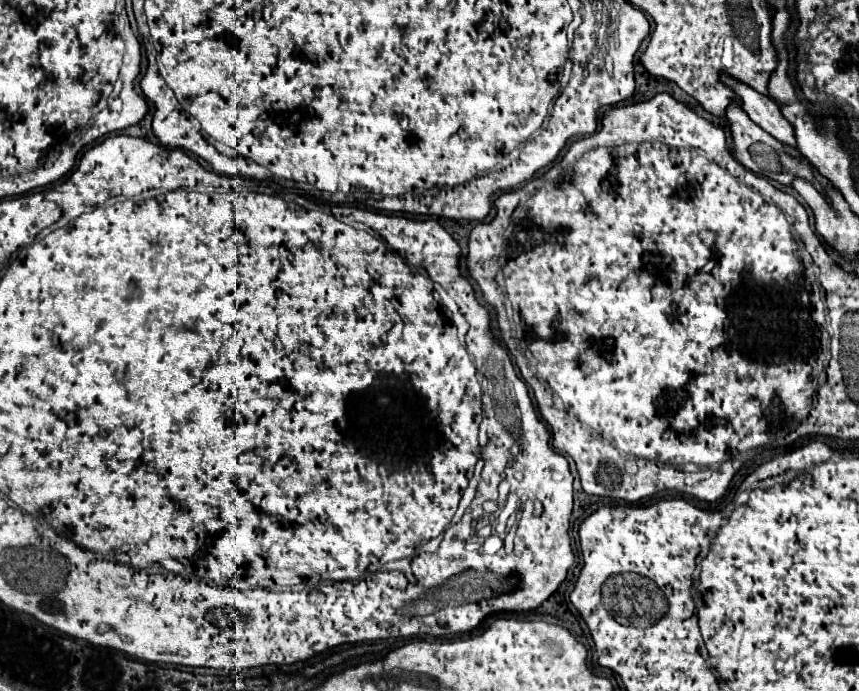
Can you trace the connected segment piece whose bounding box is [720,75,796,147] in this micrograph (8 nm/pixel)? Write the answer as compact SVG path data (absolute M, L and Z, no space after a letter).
M720 75L720 81L728 83L728 87L732 87L732 91L736 91L736 95L742 101L744 111L748 113L748 117L754 123L758 123L764 131L768 131L780 143L788 143L788 145L796 147L792 125L782 117L776 103L772 103L766 95L758 93L756 89L752 89L752 87L744 85L744 83L736 83L734 79L728 79L726 75Z

